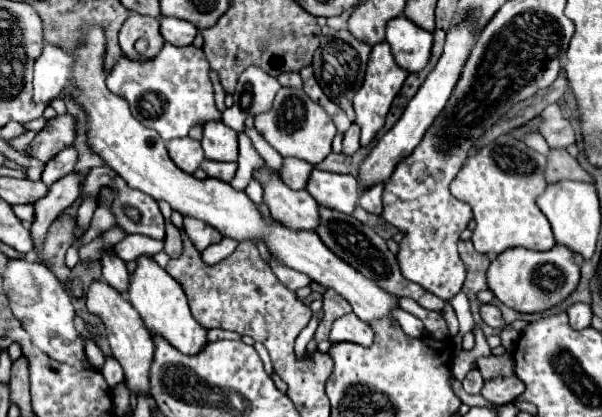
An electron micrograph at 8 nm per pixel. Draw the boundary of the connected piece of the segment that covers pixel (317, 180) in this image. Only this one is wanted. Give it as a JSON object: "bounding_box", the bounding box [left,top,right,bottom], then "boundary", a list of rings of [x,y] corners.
{"bounding_box":[306,168,358,214],"boundary":[[[314,168],[310,172],[306,190],[324,208],[352,214],[358,200],[358,184],[350,174],[334,174]]]}

